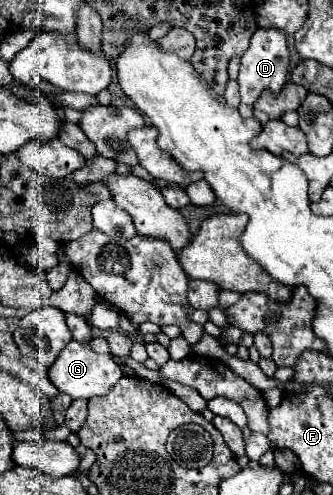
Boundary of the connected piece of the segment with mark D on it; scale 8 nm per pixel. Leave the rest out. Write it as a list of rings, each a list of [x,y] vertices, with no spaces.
[[[259,28],[253,34],[247,52],[241,56],[241,68],[237,80],[241,94],[241,104],[239,104],[241,116],[245,118],[253,116],[253,102],[259,98],[263,90],[271,90],[273,94],[281,92],[283,84],[287,82],[287,76],[289,76],[289,48],[285,40],[285,32],[275,28]]]

